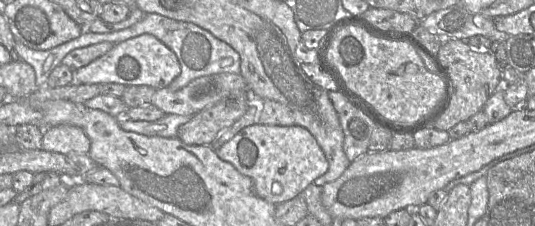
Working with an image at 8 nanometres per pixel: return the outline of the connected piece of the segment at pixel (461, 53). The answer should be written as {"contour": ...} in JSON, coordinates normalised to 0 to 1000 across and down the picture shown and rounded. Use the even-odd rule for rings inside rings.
{"contour":[[[834,173],[817,235],[822,274],[837,314],[845,358],[845,429],[828,509],[806,566],[837,580],[862,535],[873,535],[905,478],[912,434],[938,389],[936,310],[914,226],[893,226],[860,173]]]}

